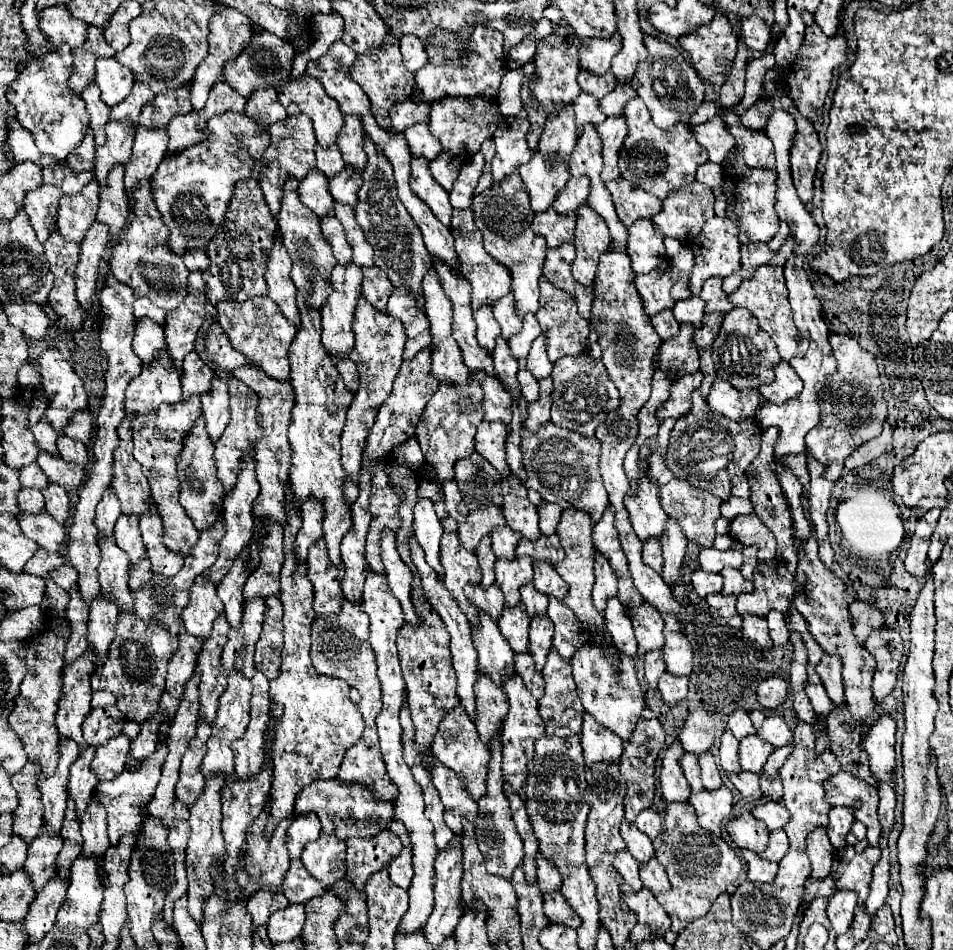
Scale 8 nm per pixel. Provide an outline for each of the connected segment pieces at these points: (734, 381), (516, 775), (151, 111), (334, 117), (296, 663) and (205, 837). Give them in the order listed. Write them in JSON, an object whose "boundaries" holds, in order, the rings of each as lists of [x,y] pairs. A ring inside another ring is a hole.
{"boundaries":[[[[734,308],[730,314],[724,316],[722,328],[712,344],[712,358],[716,364],[716,372],[722,380],[728,380],[734,388],[754,388],[772,382],[774,368],[782,362],[772,338],[758,328],[756,318],[746,308]]],[[[514,674],[512,678],[508,678],[510,682],[504,682],[504,690],[510,698],[510,710],[502,722],[502,774],[504,774],[504,782],[512,784],[514,790],[520,790],[522,784],[526,782],[528,776],[528,760],[532,760],[534,756],[534,744],[540,736],[544,736],[544,720],[538,714],[538,700],[532,698],[532,694],[528,694],[522,678],[518,674]]],[[[186,82],[186,86],[180,86],[176,90],[170,90],[166,94],[156,94],[148,106],[144,106],[140,114],[140,124],[148,128],[166,128],[172,116],[176,114],[188,114],[192,112],[192,102],[188,98],[188,86],[192,82]]],[[[302,74],[278,90],[280,104],[288,114],[304,112],[314,120],[314,132],[322,146],[332,146],[344,124],[336,100],[324,94],[324,86],[316,78]]],[[[288,488],[288,530],[284,530],[284,554],[286,562],[280,574],[280,600],[284,604],[284,648],[282,648],[282,674],[270,682],[270,698],[284,706],[280,724],[272,724],[266,730],[266,738],[272,740],[270,762],[274,764],[272,788],[270,788],[270,822],[266,824],[268,836],[278,822],[288,818],[294,810],[296,794],[310,782],[320,778],[332,778],[338,774],[344,752],[364,732],[364,720],[358,706],[350,700],[350,686],[344,680],[316,674],[310,662],[310,626],[316,618],[312,614],[312,582],[308,582],[306,564],[296,566],[292,558],[292,538],[300,528],[300,508],[294,506],[292,488]]],[[[206,778],[204,790],[200,794],[200,798],[190,806],[190,840],[188,840],[188,848],[186,848],[186,866],[188,866],[188,912],[192,914],[192,918],[196,918],[198,924],[202,924],[204,920],[204,904],[206,898],[210,898],[214,894],[214,884],[212,884],[212,876],[210,876],[210,864],[214,860],[224,858],[226,846],[224,846],[224,838],[222,838],[222,830],[220,830],[220,822],[222,822],[222,804],[220,804],[220,790],[222,790],[224,782],[220,782],[220,778]]]]}

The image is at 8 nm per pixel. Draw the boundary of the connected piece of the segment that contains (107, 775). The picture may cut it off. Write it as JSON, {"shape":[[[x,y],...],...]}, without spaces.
{"shape":[[[126,734],[110,738],[104,746],[96,750],[96,756],[92,760],[92,772],[98,776],[100,782],[112,780],[120,772],[124,772],[128,750],[130,750],[130,738]]]}

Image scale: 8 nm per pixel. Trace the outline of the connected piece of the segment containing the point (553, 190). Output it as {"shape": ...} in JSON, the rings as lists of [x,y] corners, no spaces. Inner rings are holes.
{"shape":[[[534,154],[532,162],[520,166],[520,176],[530,192],[530,204],[534,212],[544,212],[556,200],[556,194],[572,178],[568,166],[558,158],[544,158]]]}

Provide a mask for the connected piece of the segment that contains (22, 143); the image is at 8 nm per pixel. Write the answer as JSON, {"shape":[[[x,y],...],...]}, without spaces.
{"shape":[[[18,120],[12,122],[12,126],[8,128],[8,144],[10,144],[10,148],[12,148],[12,154],[14,154],[14,160],[16,160],[16,162],[32,160],[32,162],[36,162],[38,166],[56,164],[56,158],[44,156],[44,154],[40,154],[40,150],[36,150],[36,144],[34,144],[32,134],[28,134],[28,130],[24,130],[24,128],[18,124]]]}

